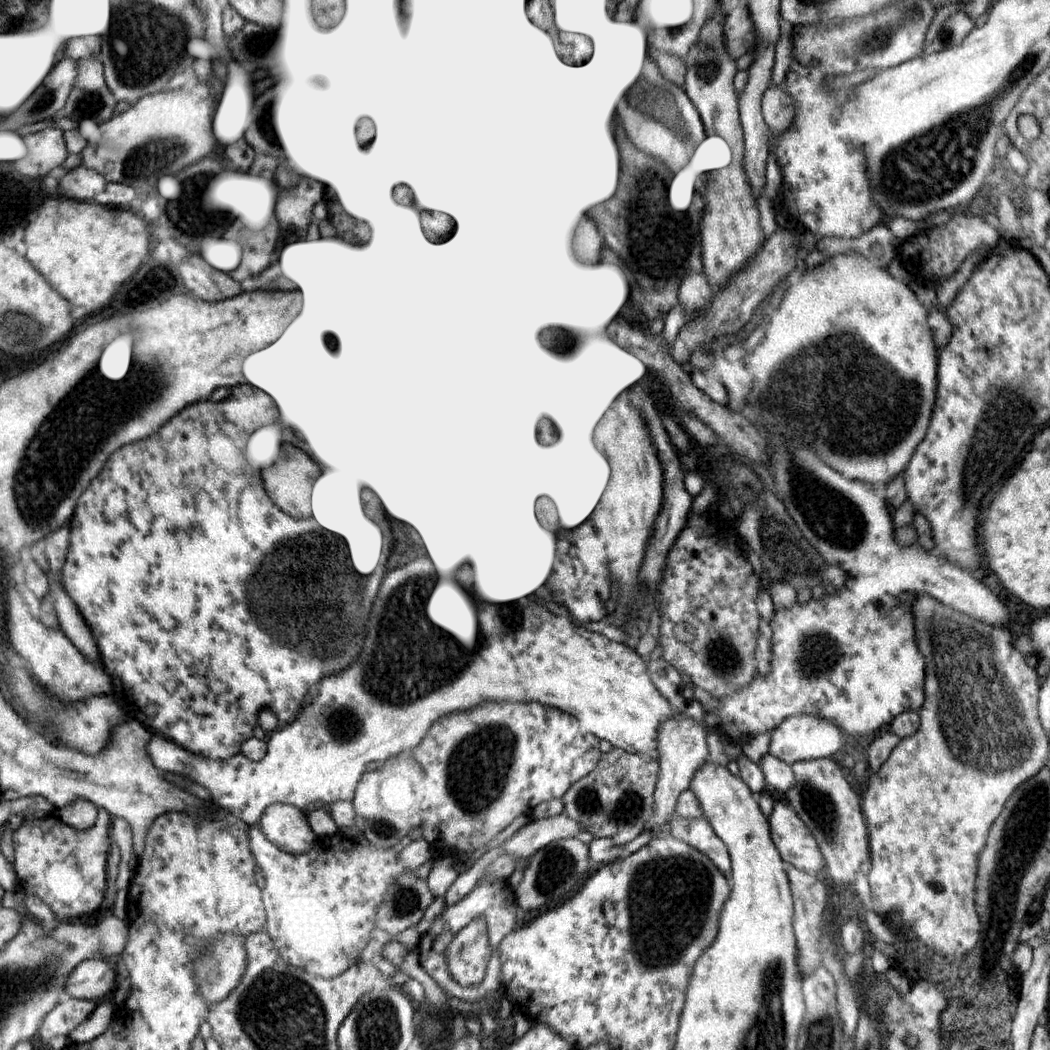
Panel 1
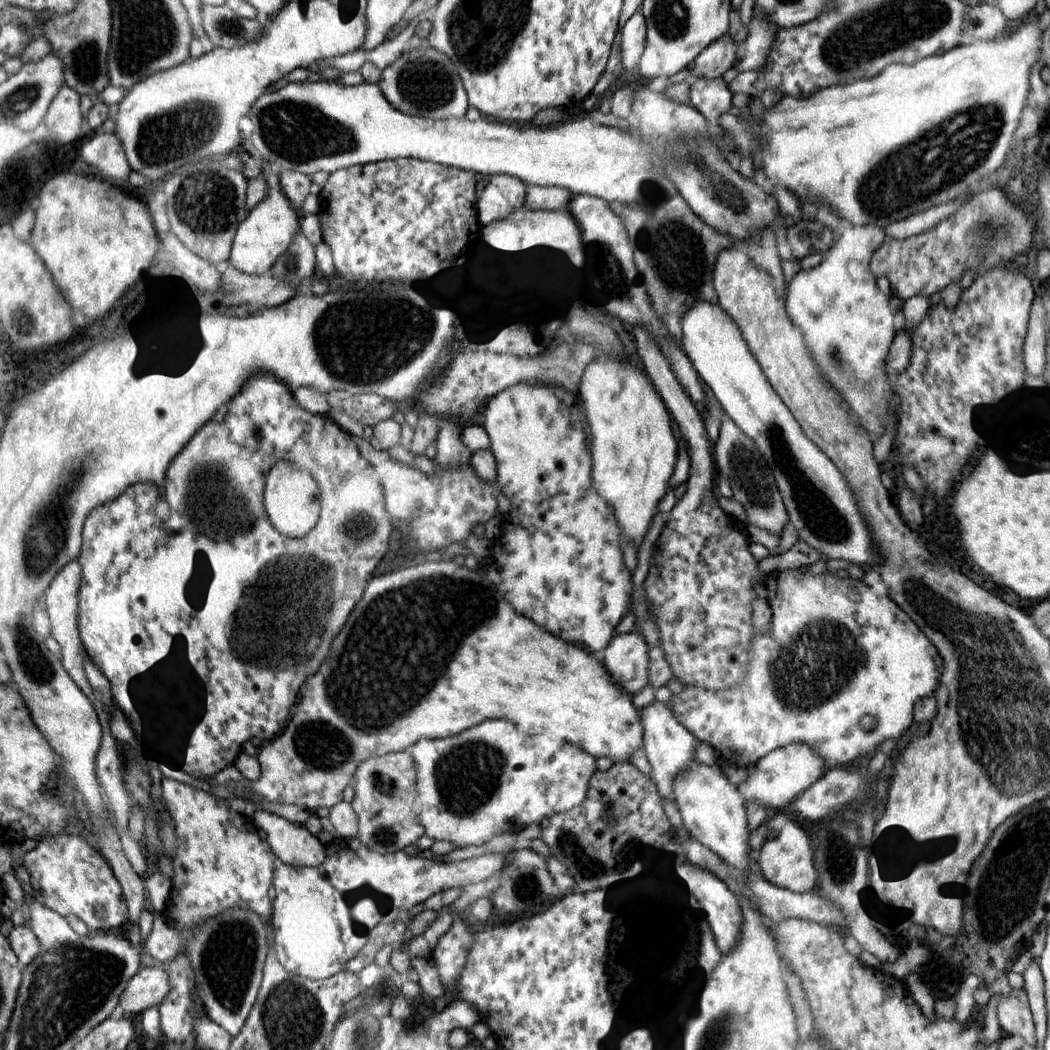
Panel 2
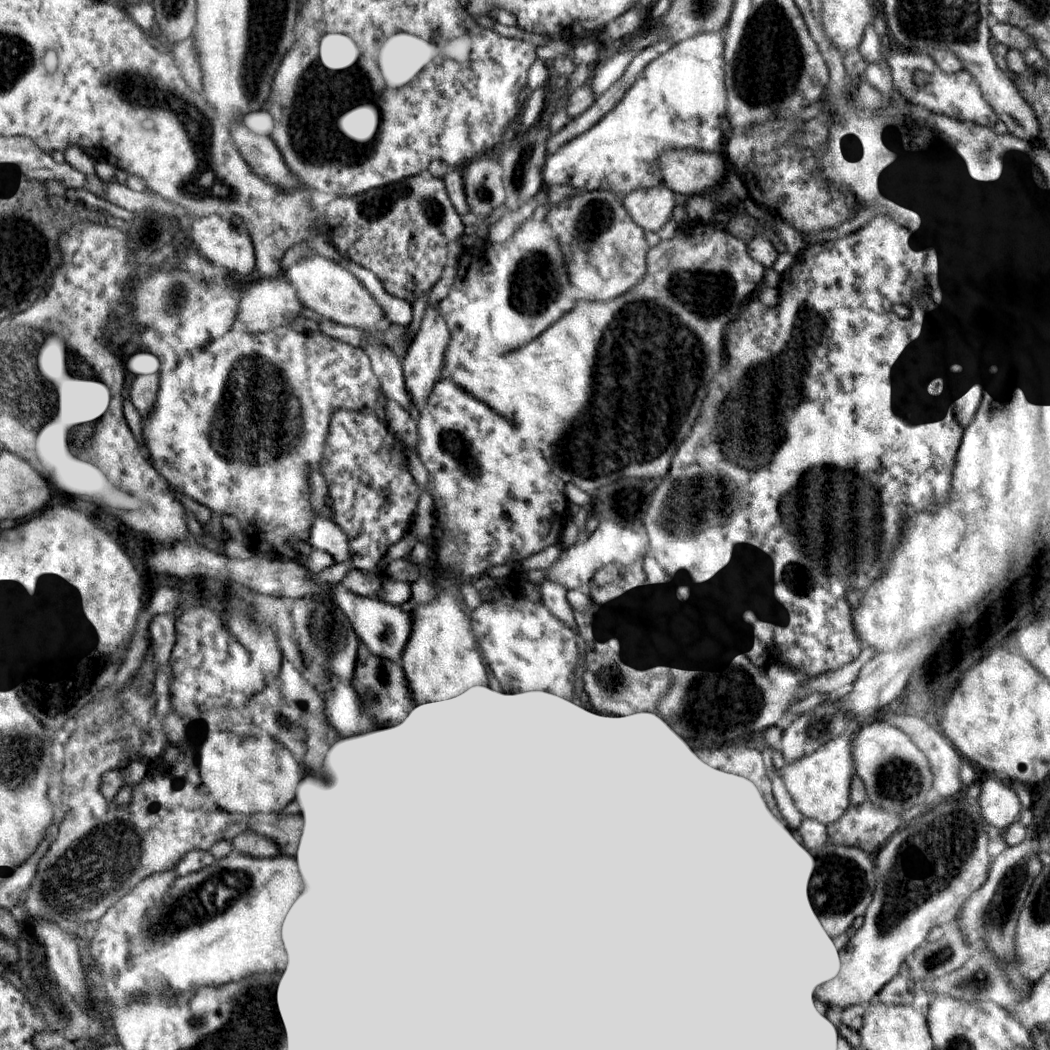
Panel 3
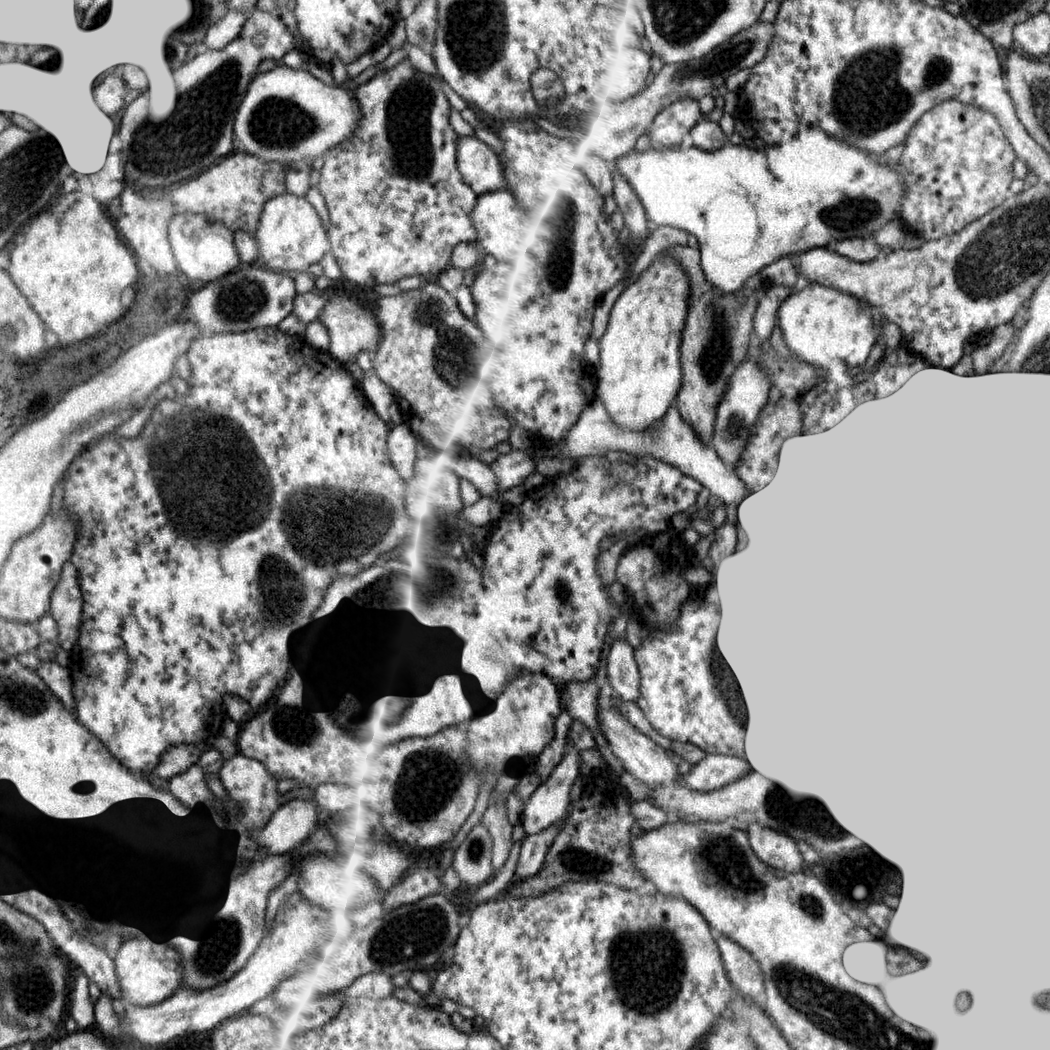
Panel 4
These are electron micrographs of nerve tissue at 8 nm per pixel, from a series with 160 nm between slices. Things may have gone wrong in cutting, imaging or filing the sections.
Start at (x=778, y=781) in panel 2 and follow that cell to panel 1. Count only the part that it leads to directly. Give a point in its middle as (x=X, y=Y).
(x=800, y=739)

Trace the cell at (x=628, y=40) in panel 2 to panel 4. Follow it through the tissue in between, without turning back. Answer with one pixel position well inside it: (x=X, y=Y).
(x=630, y=78)

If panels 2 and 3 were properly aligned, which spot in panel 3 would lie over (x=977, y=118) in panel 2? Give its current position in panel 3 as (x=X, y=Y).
(x=129, y=969)

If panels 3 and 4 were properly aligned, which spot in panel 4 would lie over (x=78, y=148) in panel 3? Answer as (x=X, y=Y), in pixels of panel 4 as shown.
(x=909, y=963)

